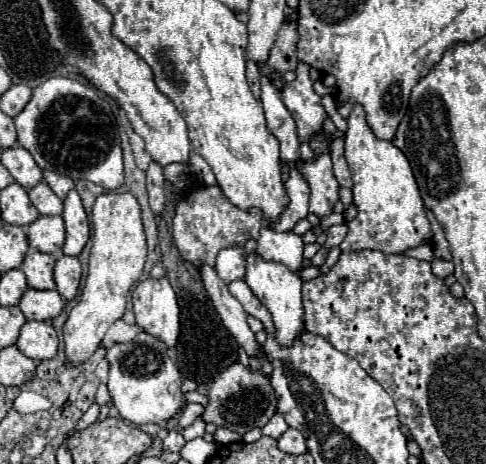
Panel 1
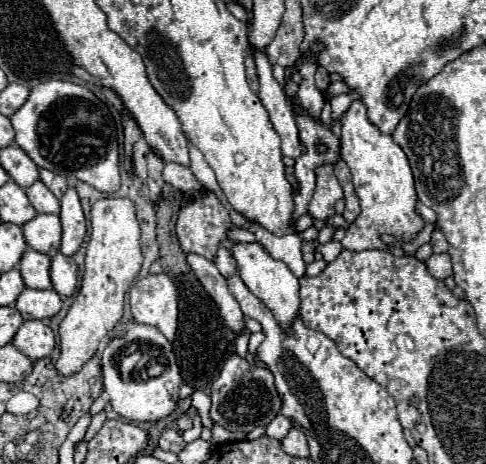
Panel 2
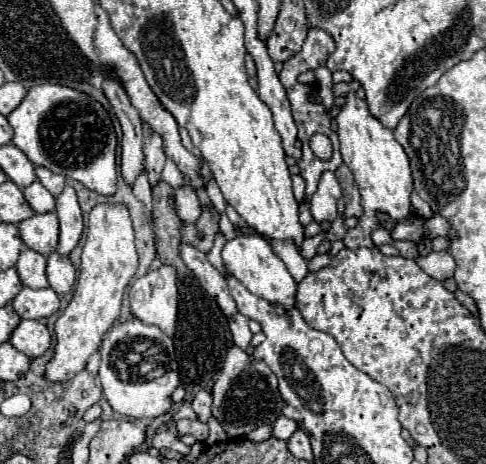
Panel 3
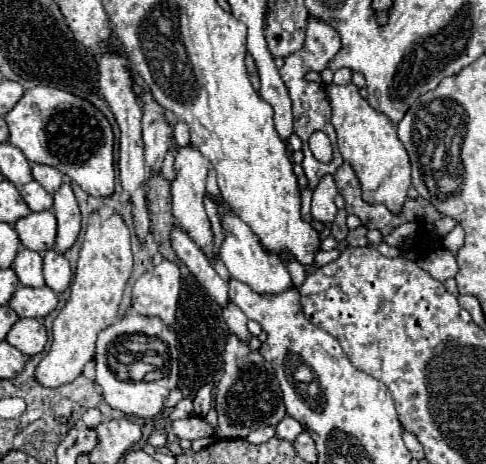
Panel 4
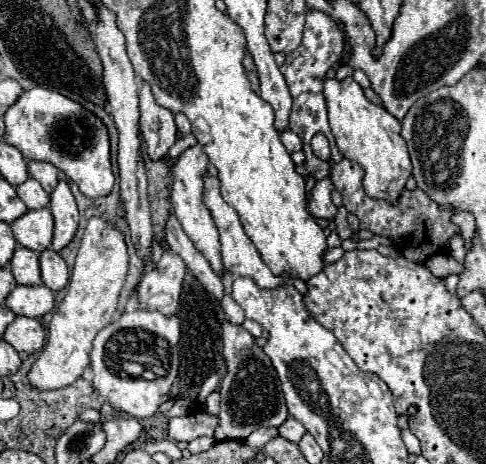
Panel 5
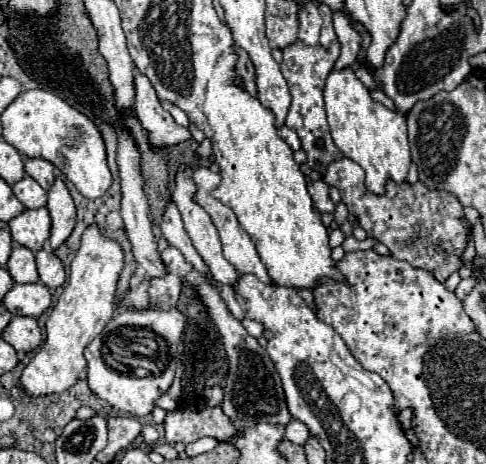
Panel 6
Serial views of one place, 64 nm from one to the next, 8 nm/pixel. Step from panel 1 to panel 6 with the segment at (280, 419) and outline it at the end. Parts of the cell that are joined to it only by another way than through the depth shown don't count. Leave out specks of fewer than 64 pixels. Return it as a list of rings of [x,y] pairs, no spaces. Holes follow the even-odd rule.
[[[292,420],[292,424],[286,426],[286,440],[290,440],[292,444],[304,446],[308,438],[310,438],[310,430],[308,430],[308,426],[304,422]]]

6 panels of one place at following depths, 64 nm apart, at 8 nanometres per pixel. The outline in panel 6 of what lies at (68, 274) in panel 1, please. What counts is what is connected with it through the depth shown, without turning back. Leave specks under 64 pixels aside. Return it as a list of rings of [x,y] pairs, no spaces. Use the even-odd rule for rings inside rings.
[[[52,250],[36,252],[36,266],[38,266],[40,282],[44,286],[48,286],[50,290],[56,290],[58,286],[64,284],[64,280],[66,280],[64,266],[62,266],[62,262],[58,260],[58,256]]]

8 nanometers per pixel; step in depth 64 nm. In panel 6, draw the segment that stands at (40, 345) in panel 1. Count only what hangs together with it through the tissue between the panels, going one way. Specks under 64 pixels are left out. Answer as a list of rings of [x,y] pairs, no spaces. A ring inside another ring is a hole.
[[[14,316],[12,322],[4,328],[2,338],[12,344],[16,352],[30,352],[42,344],[40,328],[30,316]]]

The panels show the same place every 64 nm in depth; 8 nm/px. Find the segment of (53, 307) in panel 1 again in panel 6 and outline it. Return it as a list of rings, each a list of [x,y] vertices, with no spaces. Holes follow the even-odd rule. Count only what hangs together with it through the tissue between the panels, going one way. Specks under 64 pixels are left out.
[[[14,284],[2,302],[14,316],[32,316],[38,318],[50,304],[52,294],[42,284]]]

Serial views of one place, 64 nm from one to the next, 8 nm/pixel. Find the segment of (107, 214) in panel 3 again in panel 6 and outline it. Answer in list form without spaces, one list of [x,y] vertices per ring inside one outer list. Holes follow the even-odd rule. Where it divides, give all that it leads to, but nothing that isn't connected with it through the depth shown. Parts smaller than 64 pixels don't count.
[[[88,226],[82,234],[82,244],[70,264],[70,276],[58,304],[54,306],[50,318],[46,320],[46,340],[28,362],[20,374],[22,390],[32,396],[60,394],[68,390],[76,380],[80,380],[86,370],[84,348],[94,340],[96,334],[104,330],[108,320],[114,316],[114,292],[118,282],[118,272],[122,270],[124,254],[114,240],[102,236],[96,226]]]

